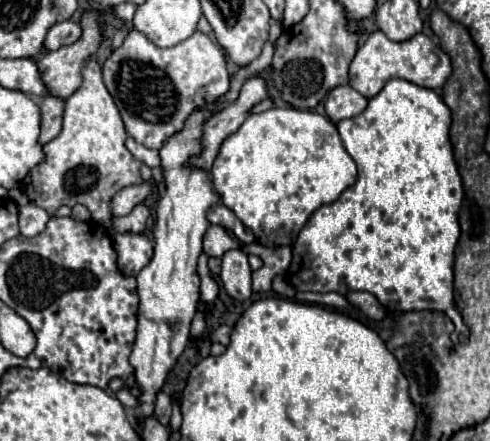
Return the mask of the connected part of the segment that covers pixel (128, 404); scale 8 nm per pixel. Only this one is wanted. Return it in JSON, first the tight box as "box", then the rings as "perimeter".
{"box":[116,388,138,410],"perimeter":[[[124,388],[116,392],[116,397],[127,410],[133,410],[138,406],[138,399]]]}

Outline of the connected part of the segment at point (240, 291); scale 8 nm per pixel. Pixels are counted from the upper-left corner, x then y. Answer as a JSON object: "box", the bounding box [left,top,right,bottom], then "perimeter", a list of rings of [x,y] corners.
{"box":[220,250,252,300],"perimeter":[[[228,250],[222,256],[220,280],[230,298],[248,300],[252,296],[252,270],[242,250]]]}

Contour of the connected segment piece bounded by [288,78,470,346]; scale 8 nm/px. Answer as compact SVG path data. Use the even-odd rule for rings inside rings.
M402 78L386 82L382 92L370 98L368 108L362 114L338 122L344 148L358 166L358 180L344 190L338 200L320 206L294 242L294 262L288 270L288 280L296 290L338 292L342 296L366 290L384 306L444 312L455 326L450 336L454 346L461 342L459 335L469 337L470 330L454 302L452 264L460 238L458 210L464 190L454 162L448 128L450 108L444 104L442 96Z

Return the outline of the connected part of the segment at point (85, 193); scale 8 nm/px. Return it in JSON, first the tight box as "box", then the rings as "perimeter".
{"box":[30,58,142,230],"perimeter":[[[94,58],[86,62],[82,76],[82,86],[66,100],[62,132],[44,144],[44,162],[30,170],[30,178],[38,194],[36,204],[50,216],[54,216],[60,206],[82,204],[90,210],[94,222],[110,230],[114,218],[110,202],[118,190],[142,182],[142,162],[138,162],[124,146],[124,122],[102,82],[102,68]]]}

